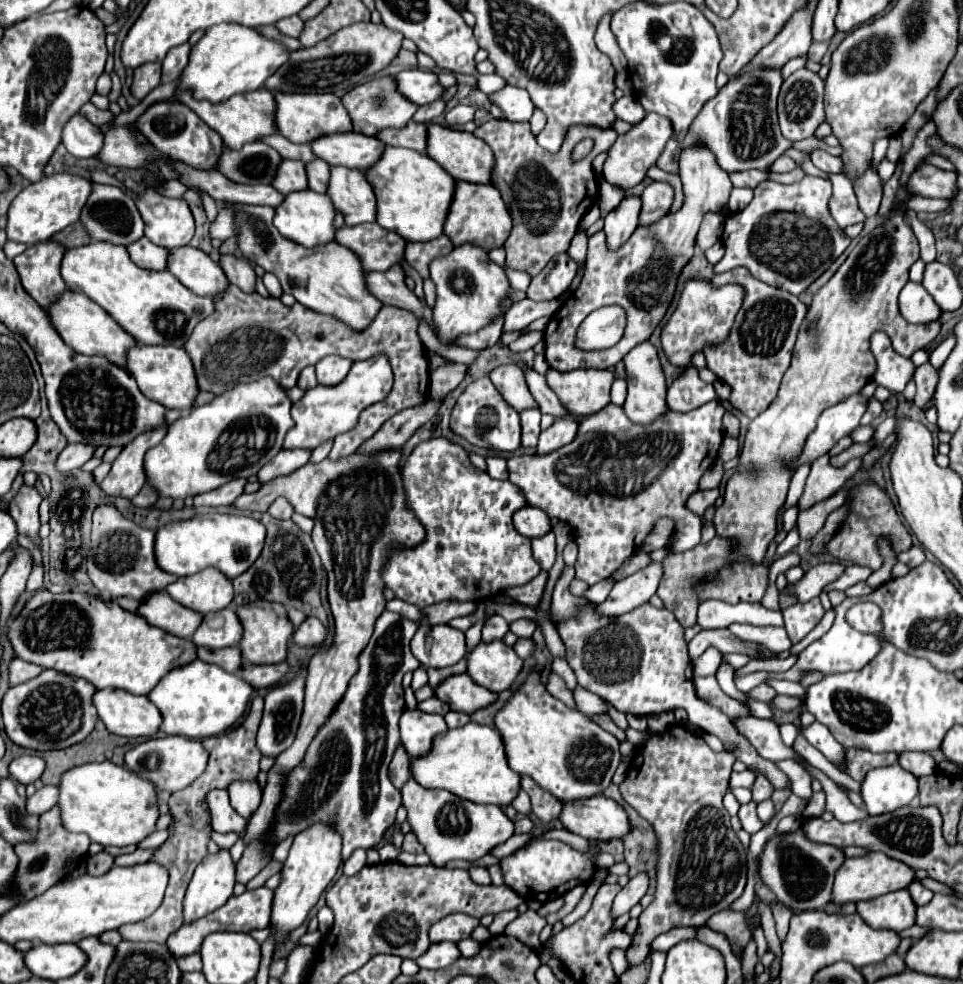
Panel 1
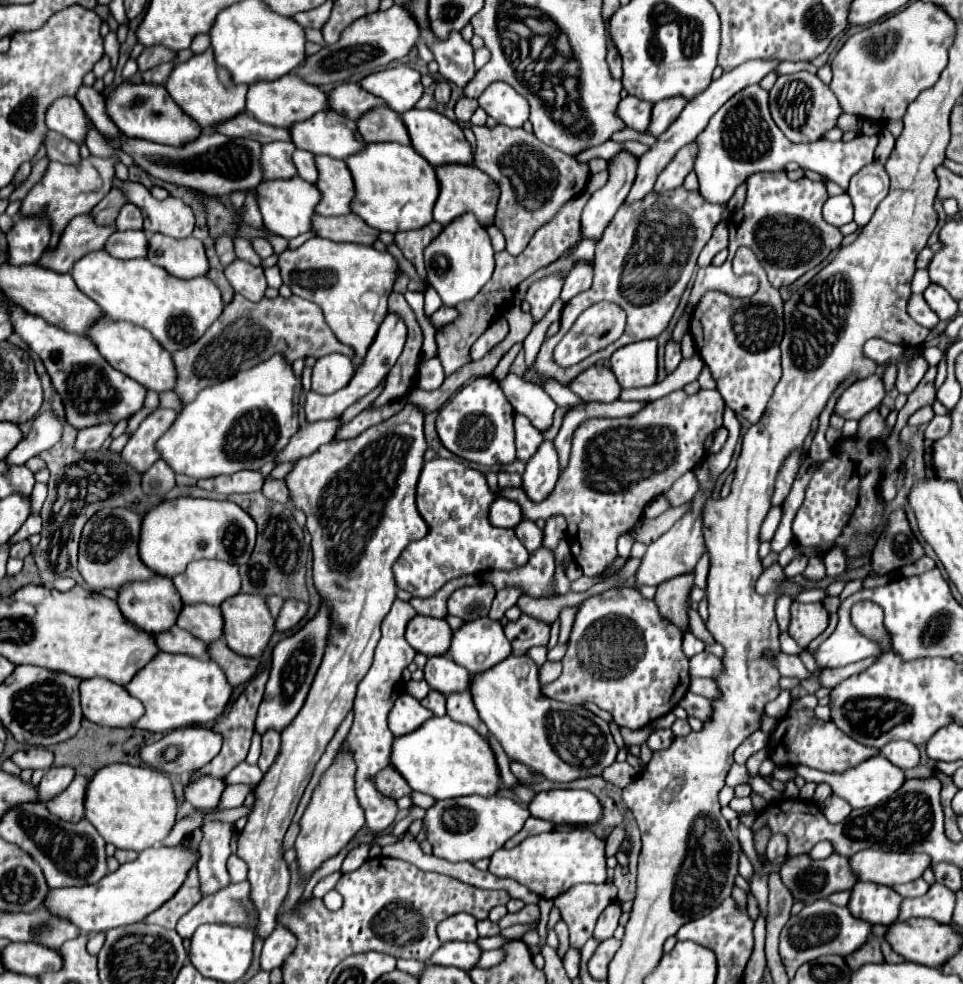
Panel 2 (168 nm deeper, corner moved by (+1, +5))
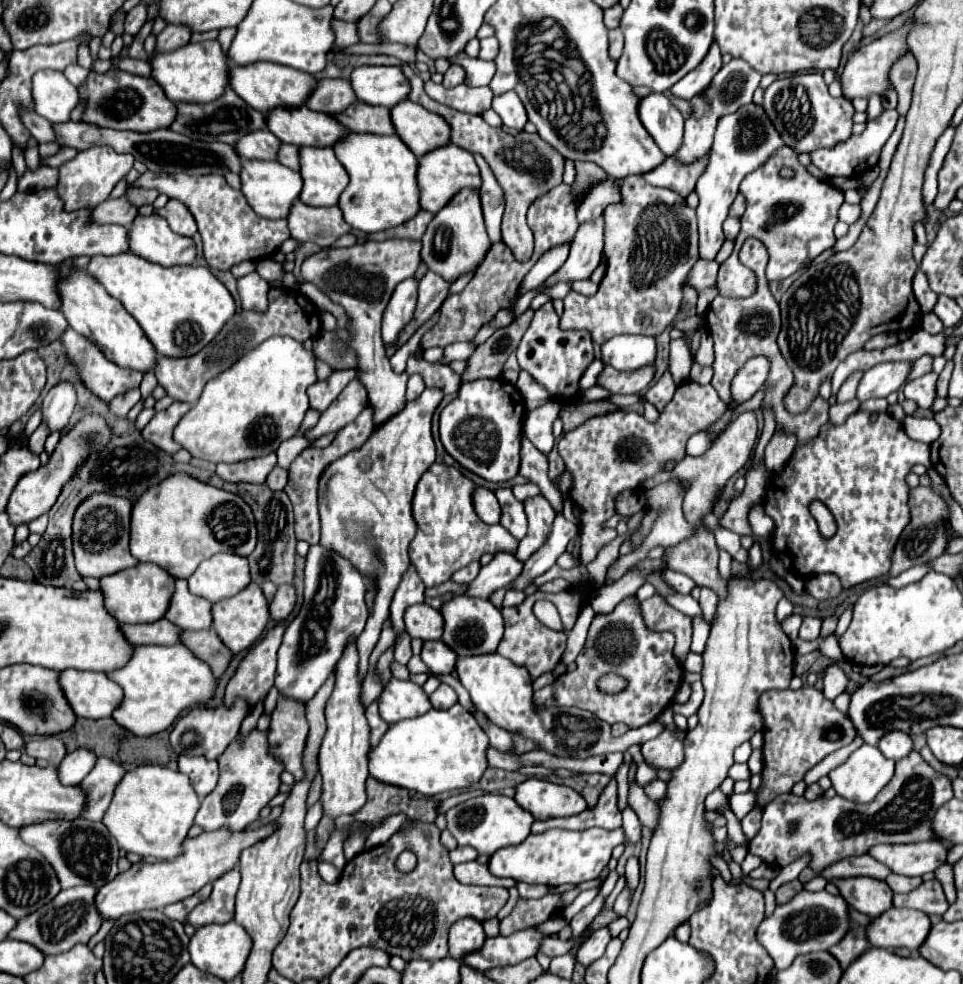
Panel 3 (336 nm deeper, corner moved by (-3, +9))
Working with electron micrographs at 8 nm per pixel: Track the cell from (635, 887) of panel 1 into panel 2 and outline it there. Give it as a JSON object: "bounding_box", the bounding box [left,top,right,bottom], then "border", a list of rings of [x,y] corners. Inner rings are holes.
{"bounding_box":[593,902,621,942],"border":[[[615,902],[609,904],[609,906],[603,910],[603,914],[599,916],[599,920],[597,920],[597,926],[595,926],[593,938],[595,938],[597,942],[603,942],[603,940],[611,938],[613,932],[615,932],[615,928],[617,928],[619,916],[621,916],[621,906],[615,904]]]}

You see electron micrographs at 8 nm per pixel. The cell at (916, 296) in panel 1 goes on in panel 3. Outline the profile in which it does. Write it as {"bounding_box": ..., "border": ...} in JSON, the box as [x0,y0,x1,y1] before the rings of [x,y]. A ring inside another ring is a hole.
{"bounding_box":[921,312,943,334],"border":[[[927,312],[927,314],[923,314],[923,318],[921,318],[921,328],[923,328],[925,332],[929,332],[929,334],[939,334],[939,332],[943,330],[943,322],[937,318],[935,312]]]}

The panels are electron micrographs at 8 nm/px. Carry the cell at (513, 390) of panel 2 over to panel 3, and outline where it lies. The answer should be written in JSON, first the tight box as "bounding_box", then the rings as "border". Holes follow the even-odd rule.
{"bounding_box":[523,402,561,454],"border":[[[549,402],[549,404],[543,404],[543,406],[535,408],[535,410],[529,410],[527,416],[525,416],[523,430],[525,430],[527,438],[539,450],[543,450],[545,454],[549,454],[549,450],[555,444],[553,422],[559,416],[559,410],[561,410],[561,406],[557,402]]]}

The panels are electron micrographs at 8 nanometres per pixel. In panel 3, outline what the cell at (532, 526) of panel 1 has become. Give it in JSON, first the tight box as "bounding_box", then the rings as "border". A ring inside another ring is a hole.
{"bounding_box":[475,488,501,524],"border":[[[477,488],[475,490],[475,506],[477,514],[485,524],[499,524],[501,518],[501,506],[495,498],[495,494],[487,488]]]}

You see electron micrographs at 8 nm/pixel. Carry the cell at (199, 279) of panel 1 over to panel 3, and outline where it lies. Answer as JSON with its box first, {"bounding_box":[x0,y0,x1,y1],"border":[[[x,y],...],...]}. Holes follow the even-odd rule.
{"bounding_box":[129,214,197,266],"border":[[[157,214],[135,218],[129,228],[129,244],[131,252],[161,266],[189,266],[197,258],[193,238],[179,236]]]}

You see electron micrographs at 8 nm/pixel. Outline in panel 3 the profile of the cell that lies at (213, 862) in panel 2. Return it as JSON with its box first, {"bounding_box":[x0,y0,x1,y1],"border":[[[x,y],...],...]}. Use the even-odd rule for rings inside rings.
{"bounding_box":[195,730,283,832],"border":[[[253,730],[243,742],[233,740],[229,750],[225,750],[225,754],[219,758],[219,784],[213,794],[203,798],[201,808],[195,816],[195,824],[199,824],[203,830],[219,830],[227,826],[231,832],[235,832],[259,818],[261,808],[267,806],[267,802],[277,794],[281,784],[279,774],[283,772],[283,766],[269,756],[267,746],[267,732],[259,730]]]}

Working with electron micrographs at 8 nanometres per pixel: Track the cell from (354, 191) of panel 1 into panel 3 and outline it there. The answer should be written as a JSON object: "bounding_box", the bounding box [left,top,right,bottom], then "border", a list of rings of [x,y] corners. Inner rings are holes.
{"bounding_box":[299,148,349,206],"border":[[[301,148],[301,176],[303,190],[299,200],[307,206],[337,206],[341,192],[349,184],[349,174],[345,166],[337,160],[333,148]]]}

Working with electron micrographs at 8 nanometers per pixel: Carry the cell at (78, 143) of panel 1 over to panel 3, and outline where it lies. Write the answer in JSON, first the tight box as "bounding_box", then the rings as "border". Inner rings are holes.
{"bounding_box":[33,70,79,124],"border":[[[41,70],[33,76],[35,112],[51,124],[65,124],[71,120],[73,108],[79,104],[77,88],[63,76],[63,72]]]}

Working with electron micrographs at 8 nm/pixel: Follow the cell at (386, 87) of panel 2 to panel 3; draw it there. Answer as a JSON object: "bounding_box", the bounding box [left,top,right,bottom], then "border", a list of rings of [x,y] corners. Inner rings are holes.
{"bounding_box":[351,66,411,108],"border":[[[359,66],[351,72],[351,84],[359,100],[387,108],[407,100],[411,92],[401,66]]]}

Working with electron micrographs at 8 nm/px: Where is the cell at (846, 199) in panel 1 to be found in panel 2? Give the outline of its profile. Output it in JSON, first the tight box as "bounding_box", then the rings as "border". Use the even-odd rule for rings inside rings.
{"bounding_box":[823,194,853,226],"border":[[[849,194],[831,196],[823,206],[823,218],[833,226],[843,226],[853,220],[853,204]]]}

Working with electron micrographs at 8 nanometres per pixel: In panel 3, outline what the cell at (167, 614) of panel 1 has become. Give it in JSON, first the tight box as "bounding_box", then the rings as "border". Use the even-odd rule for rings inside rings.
{"bounding_box":[101,564,175,624],"border":[[[137,564],[129,570],[121,570],[109,578],[103,578],[101,590],[105,596],[105,608],[121,624],[145,624],[165,618],[175,590],[175,578],[157,564]]]}

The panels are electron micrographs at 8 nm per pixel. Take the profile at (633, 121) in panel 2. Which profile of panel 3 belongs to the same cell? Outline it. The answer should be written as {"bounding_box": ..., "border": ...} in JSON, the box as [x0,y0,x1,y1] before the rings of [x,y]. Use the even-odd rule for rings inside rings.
{"bounding_box":[639,94,683,156],"border":[[[649,94],[639,100],[639,120],[655,144],[671,156],[683,138],[683,116],[665,94]]]}

